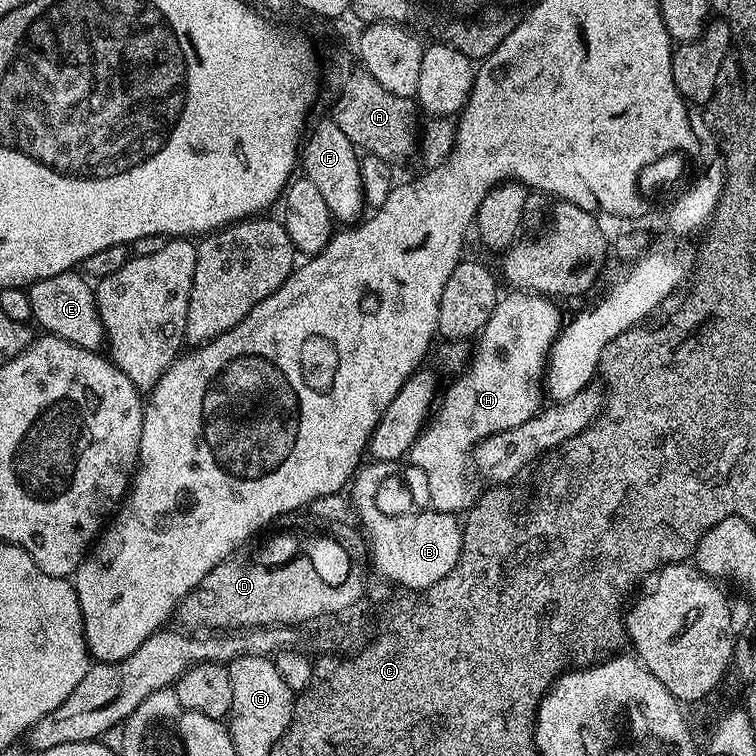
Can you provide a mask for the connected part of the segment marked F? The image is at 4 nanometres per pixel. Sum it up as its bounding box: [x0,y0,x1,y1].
[300,116,365,226]

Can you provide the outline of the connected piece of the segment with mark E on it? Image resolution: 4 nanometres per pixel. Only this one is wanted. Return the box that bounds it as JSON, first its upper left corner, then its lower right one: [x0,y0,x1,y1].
[26,271,105,350]

